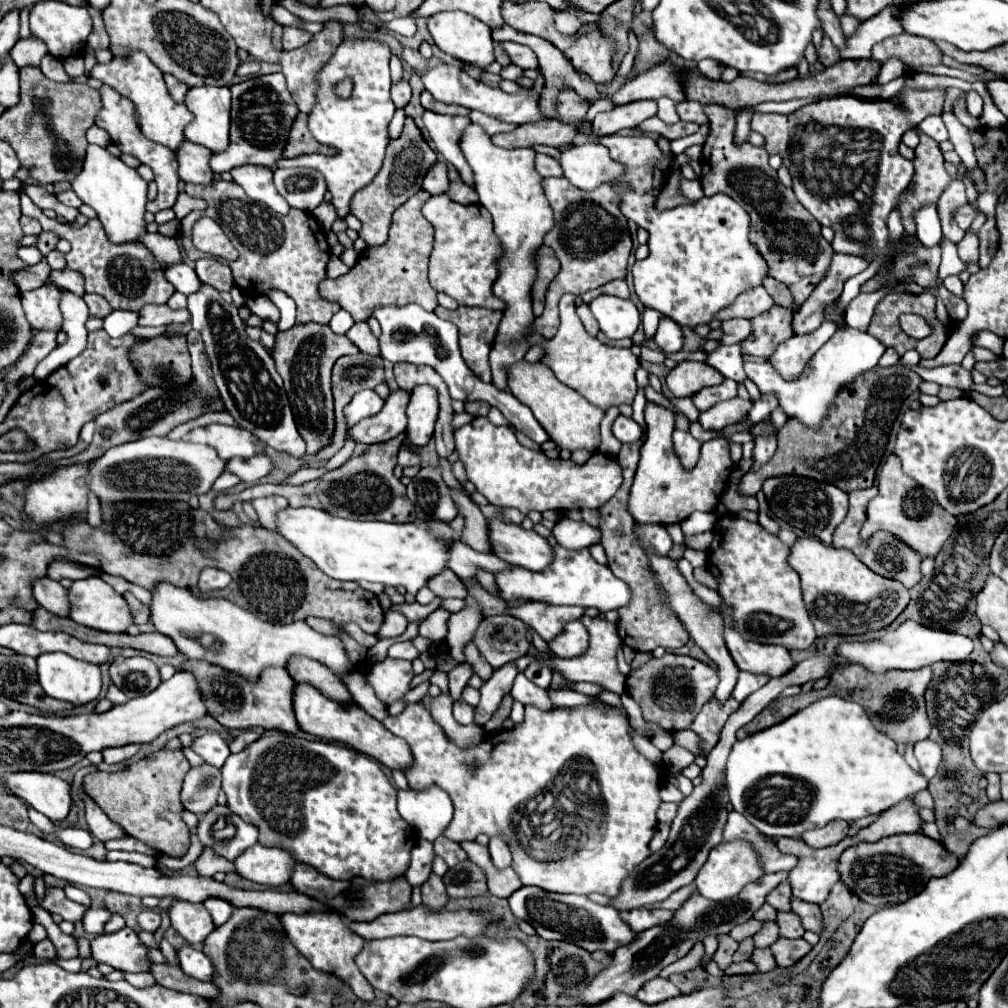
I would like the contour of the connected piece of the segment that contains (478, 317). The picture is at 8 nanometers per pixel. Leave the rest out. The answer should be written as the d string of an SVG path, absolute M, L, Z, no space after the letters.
M443 306L435 308L439 318L451 320L459 326L459 346L467 366L485 383L492 382L489 352L493 346L493 336L501 320L501 312L487 308L465 308L447 310Z

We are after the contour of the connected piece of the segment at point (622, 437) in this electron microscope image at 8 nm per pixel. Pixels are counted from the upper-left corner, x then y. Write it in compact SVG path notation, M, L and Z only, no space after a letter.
M617 416L617 420L613 422L613 436L623 444L631 444L643 436L643 428L633 418Z

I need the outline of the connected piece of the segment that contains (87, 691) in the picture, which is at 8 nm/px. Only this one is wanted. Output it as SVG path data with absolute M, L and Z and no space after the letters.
M45 652L37 658L37 676L41 688L75 706L97 700L101 692L101 672L97 664L75 660L63 652Z

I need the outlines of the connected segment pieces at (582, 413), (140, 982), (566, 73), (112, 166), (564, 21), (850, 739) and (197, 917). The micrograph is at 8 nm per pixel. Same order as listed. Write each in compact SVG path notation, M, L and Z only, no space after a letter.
M517 362L515 366L511 366L507 382L509 382L511 394L519 402L523 402L525 406L531 408L537 422L543 426L543 430L549 432L549 438L559 448L565 448L569 452L575 452L575 450L595 452L595 450L599 450L599 446L601 446L599 424L601 424L605 412L601 408L589 404L573 388L567 388L563 382L559 382L549 366L545 366L541 362L535 362L535 364Z
M127 972L127 974L125 974L125 980L127 980L131 986L135 986L135 988L147 988L147 986L153 986L153 984L155 984L155 980L153 980L153 976L151 976L149 972L141 972L141 974L131 974L131 972Z
M503 24L503 28L495 28L495 30L493 30L493 40L495 40L495 42L501 42L501 40L503 40L503 42L505 42L505 40L521 42L521 44L527 44L527 46L537 54L537 58L539 58L539 66L541 66L543 76L545 76L545 88L543 88L543 92L541 92L541 100L539 100L539 110L541 110L543 116L555 118L555 116L559 114L559 112L557 112L557 96L563 92L563 86L571 88L571 90L573 90L577 96L581 96L589 106L601 98L599 92L595 90L595 86L581 82L581 78L579 78L579 74L575 72L573 64L571 64L571 62L565 58L565 54L559 52L553 44L549 44L549 42L545 42L545 40L533 36L533 34L521 34L521 32L517 32L517 30L511 30L511 26L507 26L507 24Z
M89 144L83 170L73 180L73 192L91 206L101 220L107 238L113 244L139 242L147 234L145 222L145 204L147 204L147 182L137 174L135 168L129 168L119 158L111 156L105 148Z
M565 8L565 10L557 10L555 24L557 24L557 30L559 32L573 34L579 28L579 24L583 24L583 20L585 20L585 24L587 22L597 22L599 20L599 14L589 14L589 12Z
M837 696L821 698L787 720L755 732L745 740L737 740L727 762L727 790L733 808L763 834L775 838L801 836L803 832L823 828L837 818L853 822L877 814L923 788L927 788L927 780L903 760L895 742L871 724L859 704Z
M175 902L169 910L171 926L189 942L189 944L203 944L205 938L215 930L211 914L203 904L191 902Z

